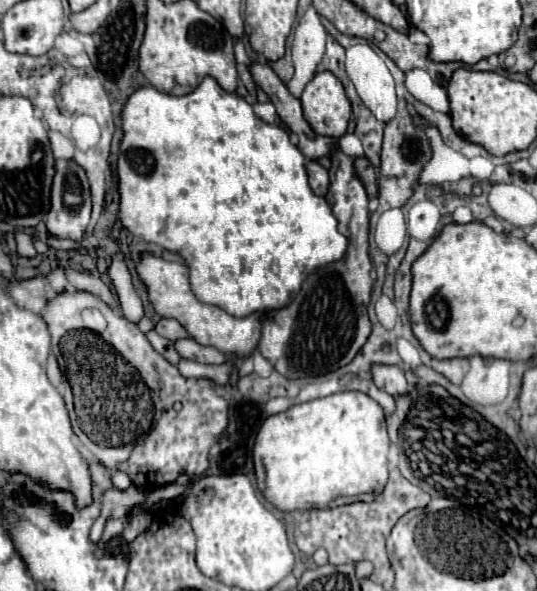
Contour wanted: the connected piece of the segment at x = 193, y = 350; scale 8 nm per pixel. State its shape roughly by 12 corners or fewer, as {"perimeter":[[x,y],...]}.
{"perimeter":[[177,339],[181,357],[223,365],[227,355],[215,347],[199,345],[195,339]]}

